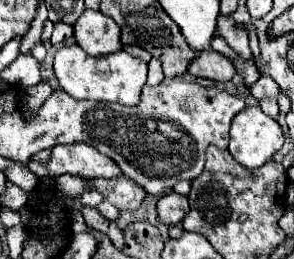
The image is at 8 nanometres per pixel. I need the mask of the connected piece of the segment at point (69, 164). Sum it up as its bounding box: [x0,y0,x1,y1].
[36,145,122,179]

